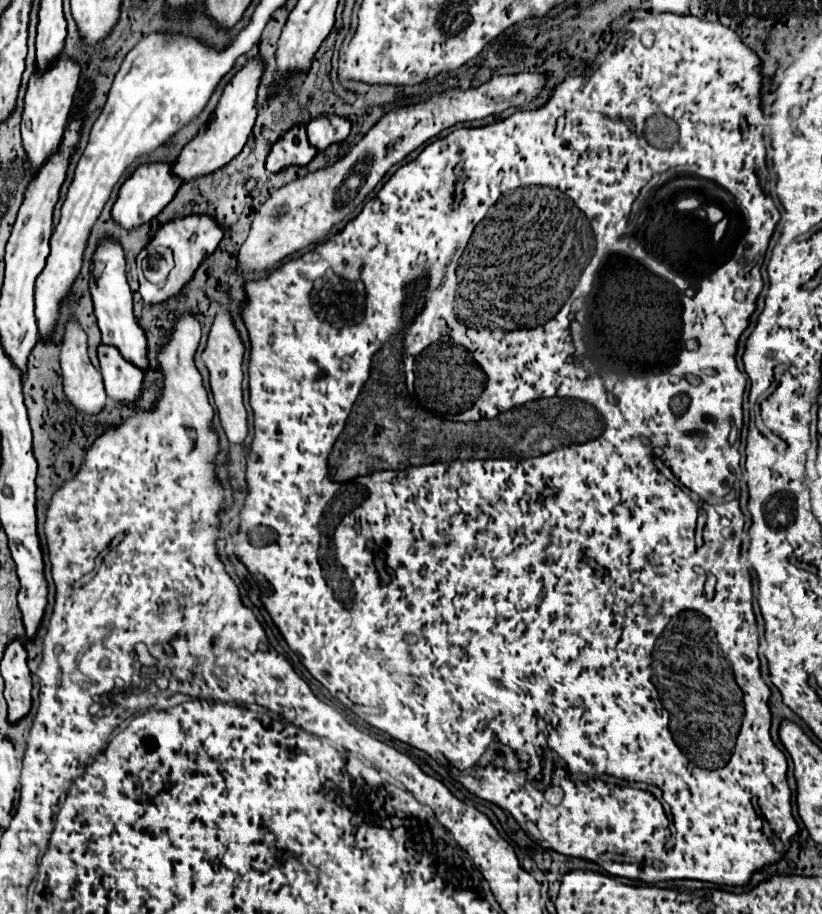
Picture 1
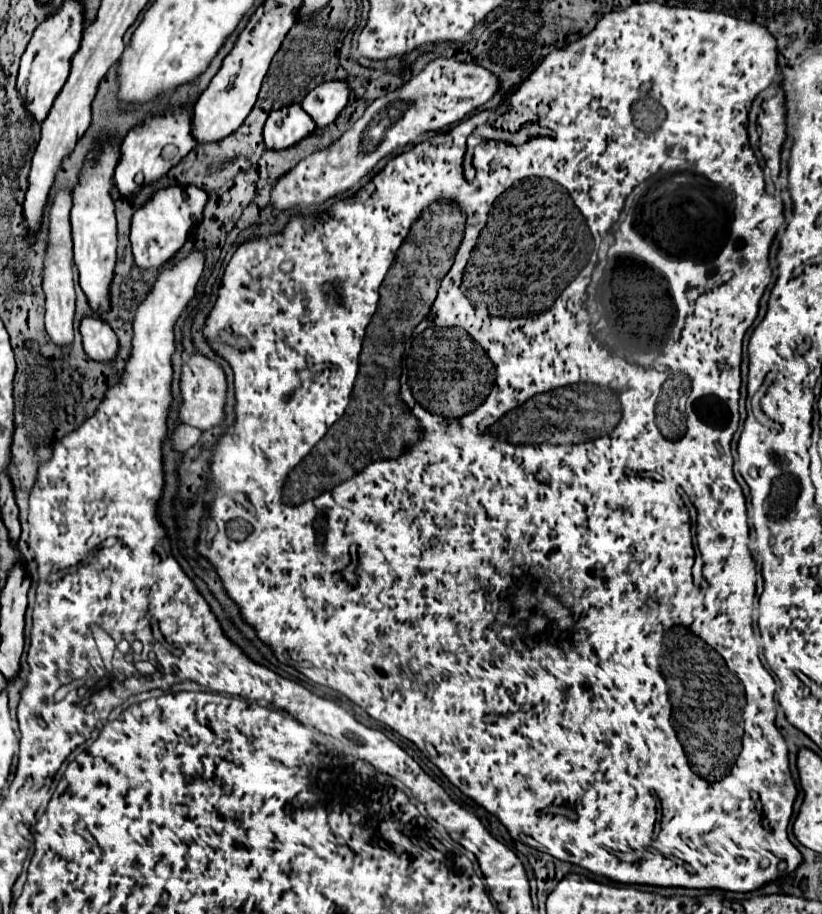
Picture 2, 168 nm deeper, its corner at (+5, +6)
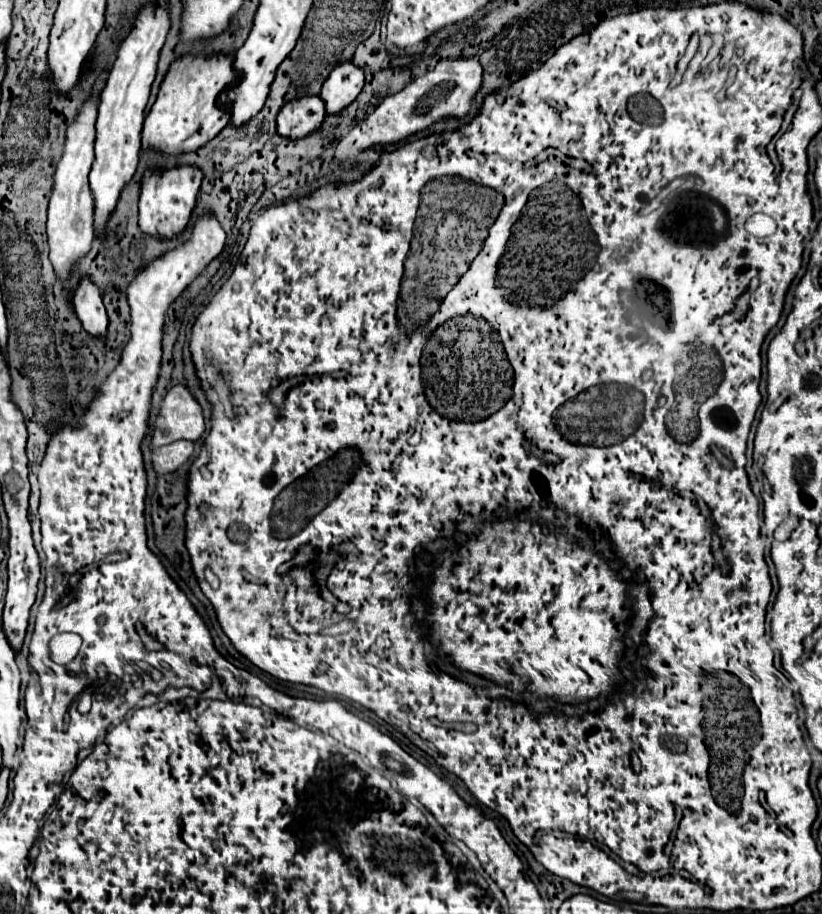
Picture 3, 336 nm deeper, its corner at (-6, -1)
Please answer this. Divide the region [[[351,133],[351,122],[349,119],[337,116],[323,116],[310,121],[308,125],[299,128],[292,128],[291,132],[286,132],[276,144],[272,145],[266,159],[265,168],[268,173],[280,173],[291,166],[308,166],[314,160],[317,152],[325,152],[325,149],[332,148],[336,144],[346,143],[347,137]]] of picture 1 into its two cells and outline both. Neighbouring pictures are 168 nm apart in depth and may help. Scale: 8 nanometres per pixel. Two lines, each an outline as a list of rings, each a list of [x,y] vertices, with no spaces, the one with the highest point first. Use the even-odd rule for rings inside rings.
[[[323,116],[310,121],[305,128],[312,148],[317,149],[317,152],[325,152],[333,145],[346,143],[351,133],[351,122],[342,117]]]
[[[292,128],[272,145],[266,159],[268,173],[280,173],[291,166],[308,166],[317,155],[317,149],[308,143],[306,128]]]

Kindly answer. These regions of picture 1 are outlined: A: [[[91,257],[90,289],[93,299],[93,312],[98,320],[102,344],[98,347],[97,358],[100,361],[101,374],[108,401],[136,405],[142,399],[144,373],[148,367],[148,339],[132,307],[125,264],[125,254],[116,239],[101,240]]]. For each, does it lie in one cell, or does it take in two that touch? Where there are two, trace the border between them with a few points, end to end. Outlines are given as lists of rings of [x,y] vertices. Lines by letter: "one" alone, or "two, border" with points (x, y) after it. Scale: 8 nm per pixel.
A: two, border (102, 344), (111, 344), (129, 362), (145, 371)

